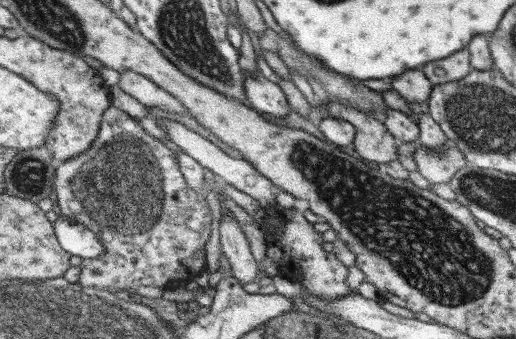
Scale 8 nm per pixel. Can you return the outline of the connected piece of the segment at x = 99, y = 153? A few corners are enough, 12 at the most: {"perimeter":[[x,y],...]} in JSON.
{"perimeter":[[110,107],[57,164],[61,215],[103,242],[77,284],[170,289],[214,216],[177,154]]}

